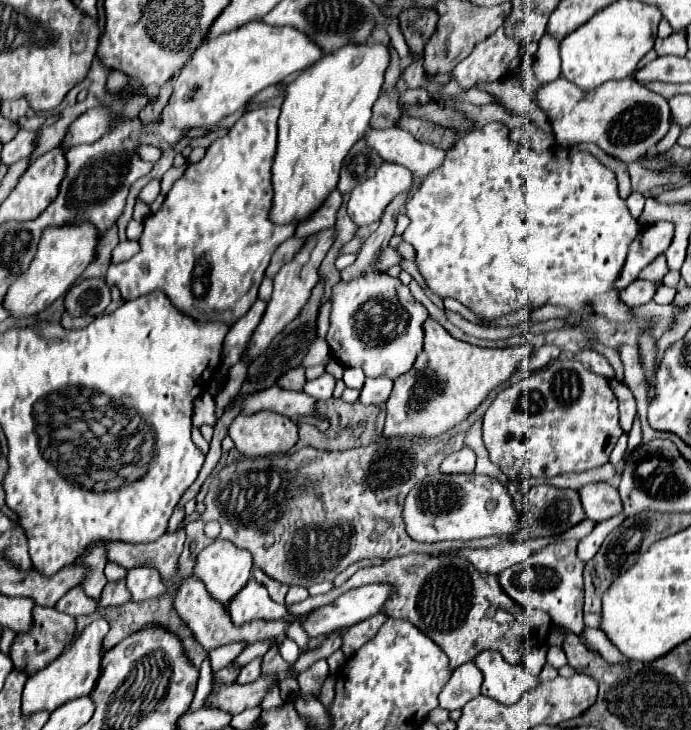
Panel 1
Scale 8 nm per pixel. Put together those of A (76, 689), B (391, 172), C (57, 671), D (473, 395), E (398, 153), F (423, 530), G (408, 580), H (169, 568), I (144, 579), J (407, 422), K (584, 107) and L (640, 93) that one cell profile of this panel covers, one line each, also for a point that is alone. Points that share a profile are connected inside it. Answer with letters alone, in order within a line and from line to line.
A C
B
D J
E
F
G
H
I
K L

